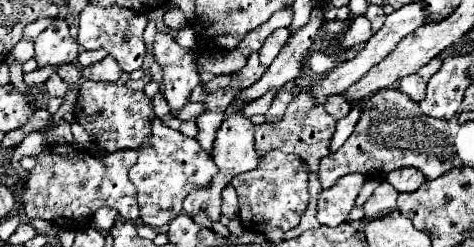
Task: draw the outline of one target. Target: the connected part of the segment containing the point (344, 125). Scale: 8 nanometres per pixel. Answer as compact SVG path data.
M351 105L349 115L337 121L337 129L335 129L335 135L331 139L331 151L337 151L345 143L345 139L351 135L351 129L355 127L359 115L361 115L361 107L359 105Z

